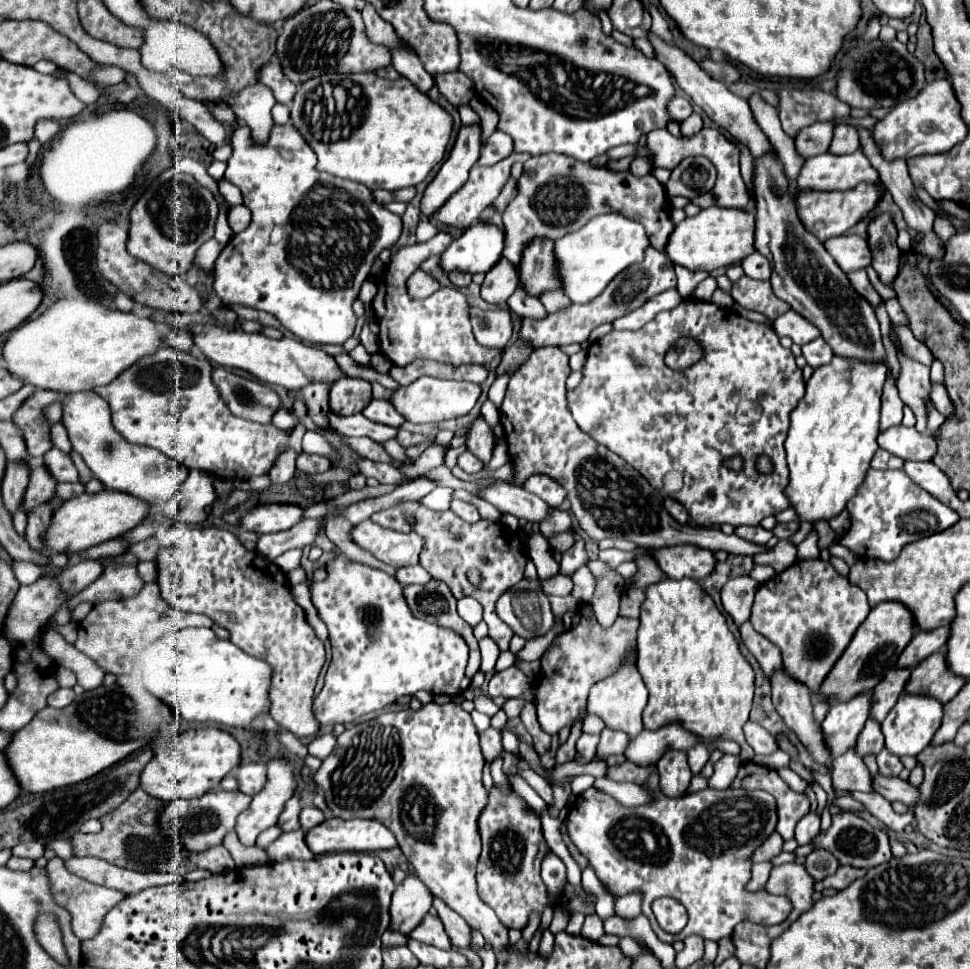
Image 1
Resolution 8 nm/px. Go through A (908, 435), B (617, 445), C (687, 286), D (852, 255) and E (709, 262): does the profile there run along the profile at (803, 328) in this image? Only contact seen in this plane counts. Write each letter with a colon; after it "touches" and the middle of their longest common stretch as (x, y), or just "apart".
A: apart
B: touches (774, 331)
C: apart
D: apart
E: apart

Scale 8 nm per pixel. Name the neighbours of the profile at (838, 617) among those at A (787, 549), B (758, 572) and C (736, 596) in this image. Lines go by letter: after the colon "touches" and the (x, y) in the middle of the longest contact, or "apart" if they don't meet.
A: touches (787, 567)
B: touches (768, 579)
C: touches (752, 602)

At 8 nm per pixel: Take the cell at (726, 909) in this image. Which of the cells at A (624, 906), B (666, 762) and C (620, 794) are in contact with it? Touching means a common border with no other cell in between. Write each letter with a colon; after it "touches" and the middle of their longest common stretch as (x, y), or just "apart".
A: touches (640, 894)
B: touches (661, 790)
C: touches (622, 803)

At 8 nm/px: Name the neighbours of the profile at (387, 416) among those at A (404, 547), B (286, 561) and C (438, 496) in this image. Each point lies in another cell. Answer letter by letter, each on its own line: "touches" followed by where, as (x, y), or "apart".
A: apart
B: apart
C: apart

